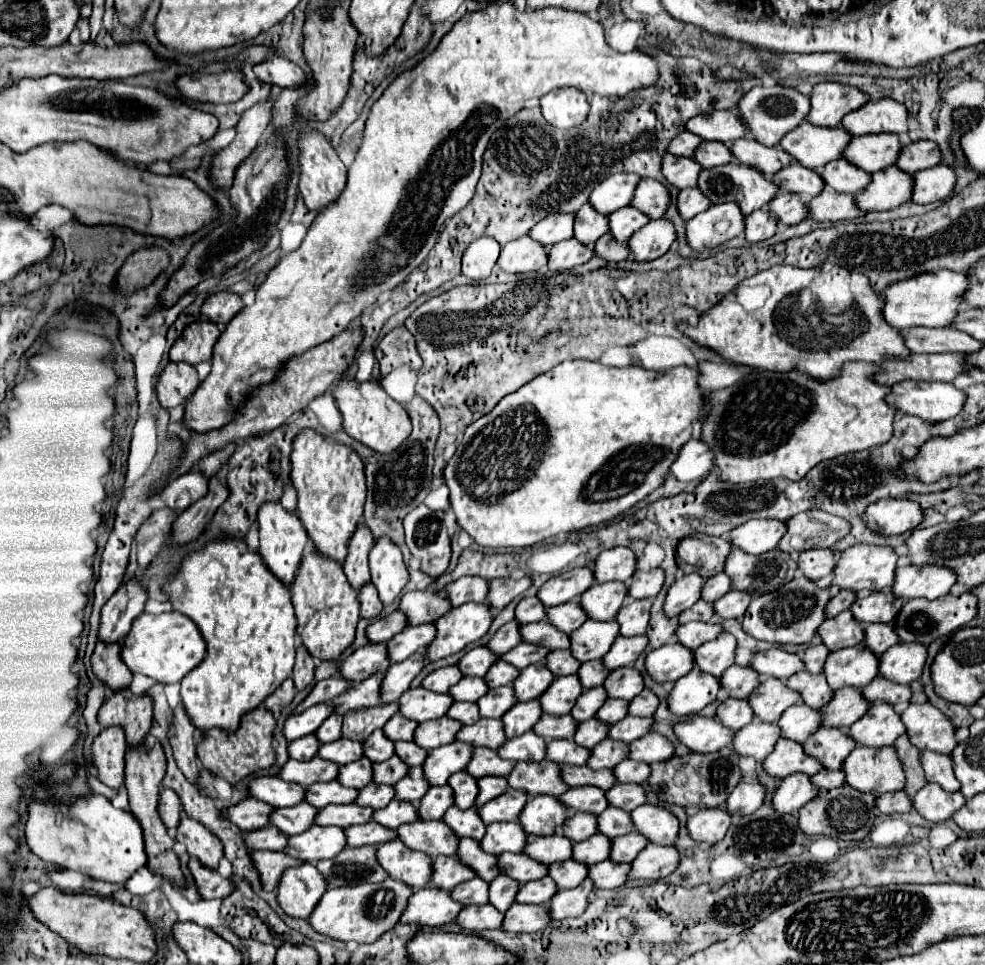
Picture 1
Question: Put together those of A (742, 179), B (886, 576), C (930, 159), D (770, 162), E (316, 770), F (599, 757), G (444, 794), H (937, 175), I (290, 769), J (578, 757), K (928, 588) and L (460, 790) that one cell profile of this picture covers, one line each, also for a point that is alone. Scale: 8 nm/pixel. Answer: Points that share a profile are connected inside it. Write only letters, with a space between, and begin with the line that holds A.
A
B
C
D
E I
F
G
H
J
K
L

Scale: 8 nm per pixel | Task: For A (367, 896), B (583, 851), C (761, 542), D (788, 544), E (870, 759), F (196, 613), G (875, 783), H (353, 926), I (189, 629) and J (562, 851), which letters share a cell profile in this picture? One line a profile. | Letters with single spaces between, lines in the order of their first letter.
A H
B
C
D
E G
F
I
J

